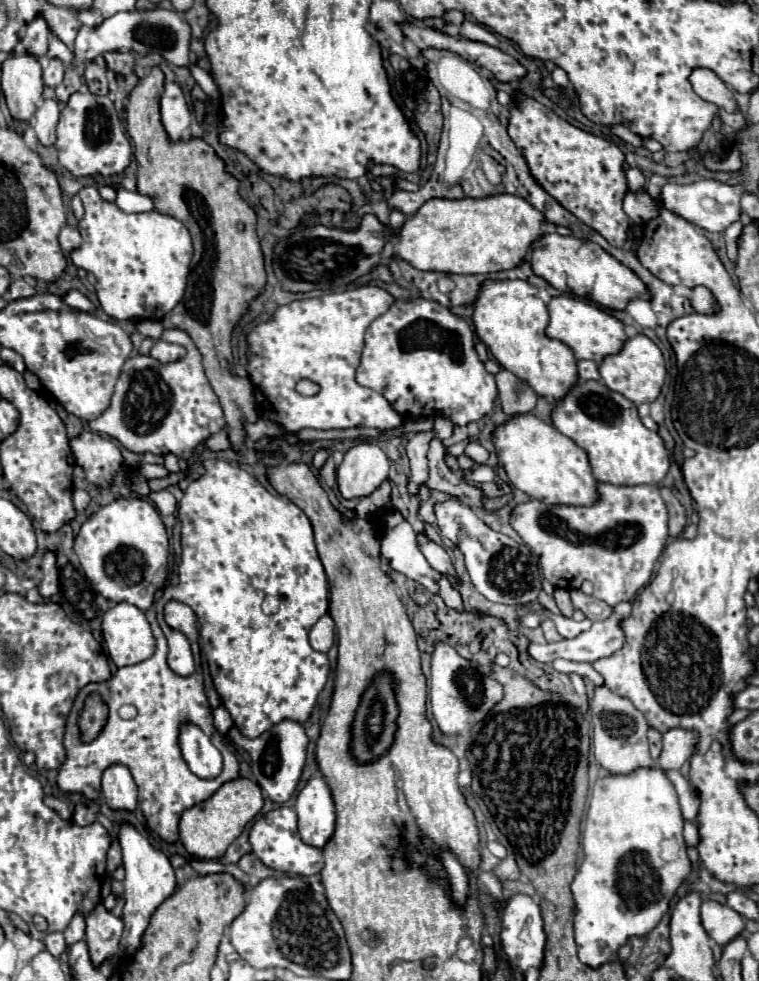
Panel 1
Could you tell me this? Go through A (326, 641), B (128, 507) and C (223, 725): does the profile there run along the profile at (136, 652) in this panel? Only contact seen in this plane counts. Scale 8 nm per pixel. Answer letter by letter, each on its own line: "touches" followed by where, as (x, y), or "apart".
A: apart
B: touches (129, 604)
C: apart

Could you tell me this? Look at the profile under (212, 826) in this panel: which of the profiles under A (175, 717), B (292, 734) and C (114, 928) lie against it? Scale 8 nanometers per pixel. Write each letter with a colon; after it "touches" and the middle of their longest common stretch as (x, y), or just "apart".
A: touches (200, 802)
B: touches (259, 786)
C: apart

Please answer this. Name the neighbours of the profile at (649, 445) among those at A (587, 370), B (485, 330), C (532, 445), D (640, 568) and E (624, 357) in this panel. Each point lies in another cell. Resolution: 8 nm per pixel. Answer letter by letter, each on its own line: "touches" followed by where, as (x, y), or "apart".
A: touches (590, 379)
B: touches (567, 393)
C: touches (581, 448)
D: touches (629, 485)
E: touches (620, 393)

